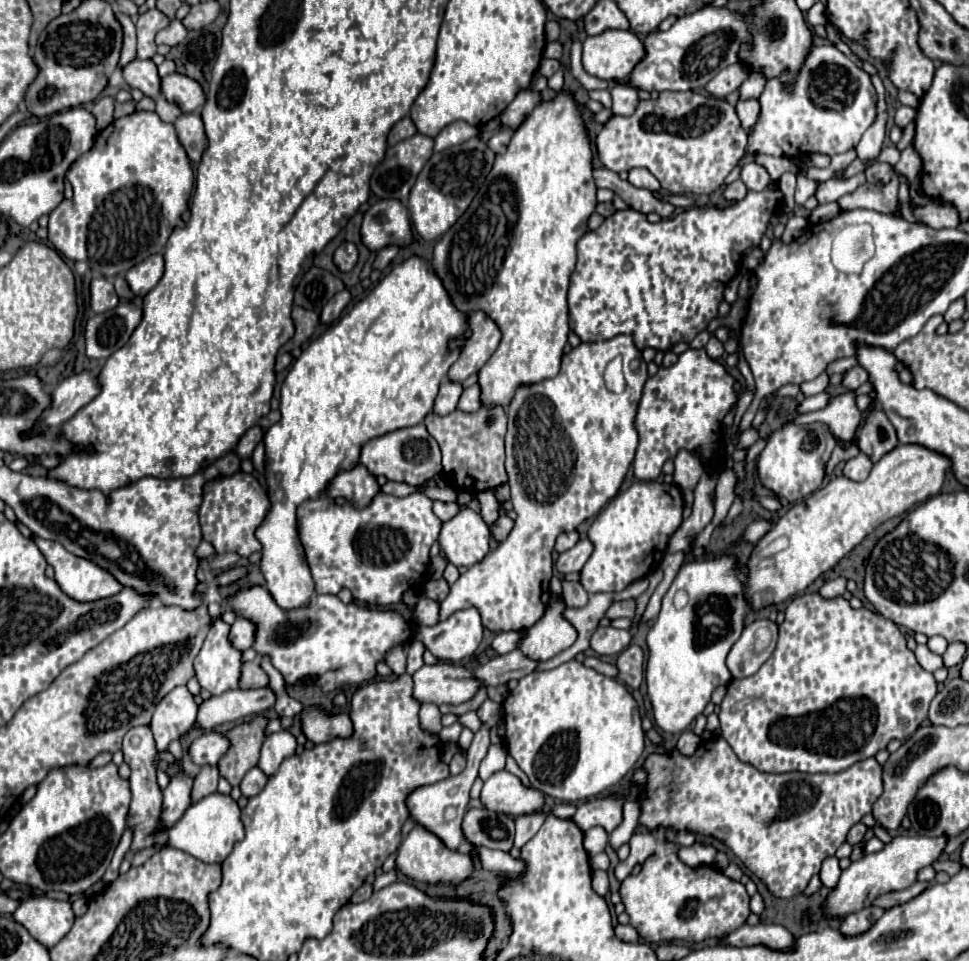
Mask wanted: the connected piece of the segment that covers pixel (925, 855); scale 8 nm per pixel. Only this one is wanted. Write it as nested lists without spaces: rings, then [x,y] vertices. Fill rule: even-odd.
[[[898,835],[882,851],[870,853],[862,857],[862,861],[854,861],[846,871],[842,871],[838,887],[826,897],[826,917],[840,917],[840,921],[858,909],[868,907],[878,895],[888,891],[900,891],[910,887],[918,871],[932,865],[944,851],[948,843],[946,835],[940,837],[926,837],[926,835]]]

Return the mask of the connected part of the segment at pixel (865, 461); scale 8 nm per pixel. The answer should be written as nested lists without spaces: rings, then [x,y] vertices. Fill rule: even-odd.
[[[858,453],[856,457],[848,459],[846,461],[846,467],[844,467],[844,475],[852,481],[864,481],[872,469],[872,459],[866,455],[866,453]]]

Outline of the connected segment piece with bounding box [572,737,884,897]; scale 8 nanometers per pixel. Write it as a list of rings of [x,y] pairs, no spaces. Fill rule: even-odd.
[[[716,737],[712,741],[704,741],[692,757],[682,757],[676,749],[670,753],[654,753],[646,759],[644,769],[648,771],[648,783],[644,787],[636,787],[628,791],[624,797],[606,797],[594,799],[578,805],[574,823],[588,831],[592,827],[602,827],[606,833],[612,833],[614,827],[622,821],[622,803],[624,799],[642,799],[642,815],[640,823],[648,829],[656,829],[658,825],[672,829],[690,829],[694,833],[712,835],[724,841],[742,863],[758,875],[776,897],[794,897],[804,893],[812,875],[820,871],[820,865],[826,857],[832,857],[836,849],[846,841],[848,829],[858,823],[864,815],[872,813],[874,803],[884,791],[882,785],[882,767],[874,757],[854,763],[842,773],[782,773],[770,775],[760,773],[752,765],[740,761],[732,747]]]

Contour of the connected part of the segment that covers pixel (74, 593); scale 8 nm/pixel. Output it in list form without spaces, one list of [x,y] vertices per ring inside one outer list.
[[[34,537],[34,543],[44,553],[48,565],[54,567],[54,571],[56,571],[54,579],[60,585],[60,589],[66,595],[70,595],[72,599],[76,599],[76,601],[96,601],[96,599],[112,597],[112,595],[116,595],[116,593],[122,591],[124,585],[112,573],[108,573],[106,569],[102,569],[100,565],[96,565],[96,563],[88,561],[88,559],[76,557],[74,553],[66,551],[58,541],[48,541],[48,539],[42,539],[42,537]]]

